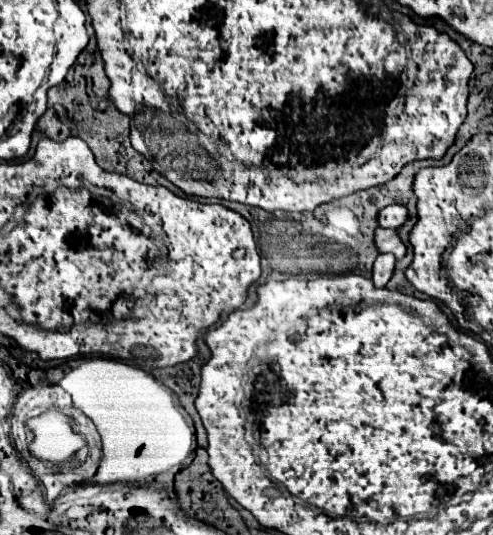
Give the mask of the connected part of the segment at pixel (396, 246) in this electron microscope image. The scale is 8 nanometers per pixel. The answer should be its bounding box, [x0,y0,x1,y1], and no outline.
[375,229,405,259]

